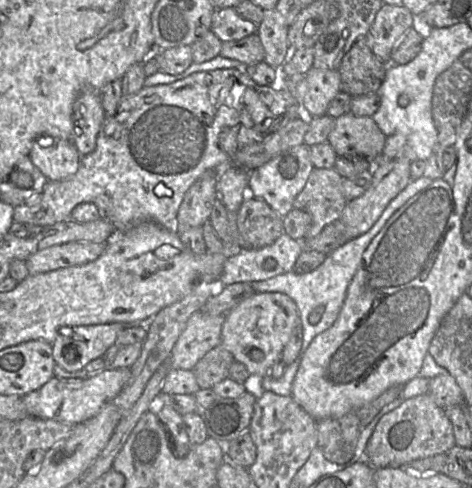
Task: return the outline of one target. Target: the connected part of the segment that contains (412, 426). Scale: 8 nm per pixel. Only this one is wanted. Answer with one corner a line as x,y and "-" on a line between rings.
429,394
406,399
377,423
369,438
363,462
373,469
401,467
407,463
441,454
456,446
452,424
445,408
439,407

